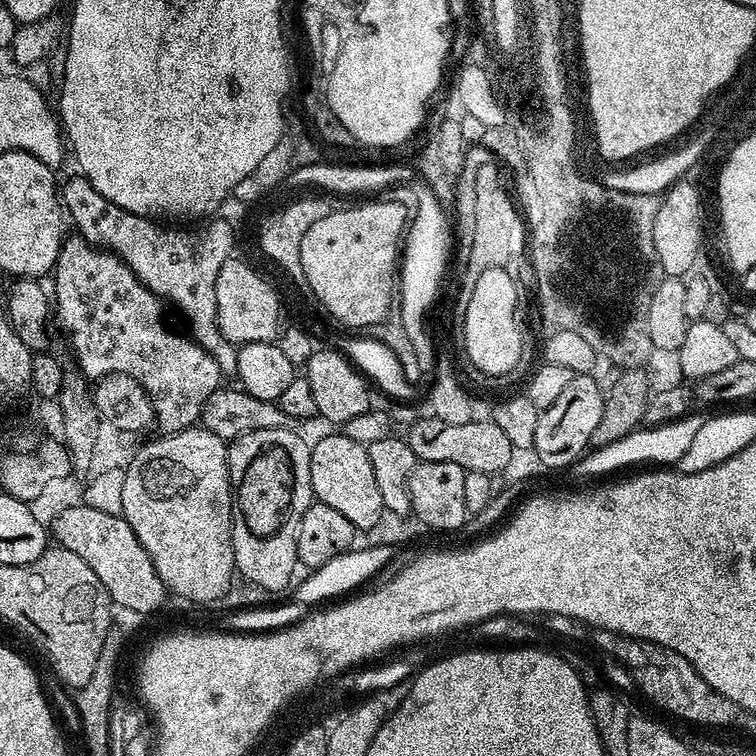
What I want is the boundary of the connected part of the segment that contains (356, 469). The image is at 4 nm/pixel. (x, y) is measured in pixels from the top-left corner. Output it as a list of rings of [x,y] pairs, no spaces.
[[[343,434],[324,436],[310,448],[310,482],[312,495],[319,503],[338,510],[350,518],[358,530],[372,528],[385,515],[382,494],[378,494],[378,485],[374,483],[374,469],[370,466],[370,454],[365,445],[346,438]]]

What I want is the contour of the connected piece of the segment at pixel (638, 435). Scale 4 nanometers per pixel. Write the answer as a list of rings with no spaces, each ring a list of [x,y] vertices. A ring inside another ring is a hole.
[[[689,414],[680,420],[672,420],[668,424],[641,426],[635,432],[626,434],[626,438],[618,438],[618,442],[610,442],[610,446],[592,448],[580,457],[574,465],[574,472],[580,476],[604,476],[607,472],[616,472],[619,468],[628,468],[631,464],[648,464],[644,466],[676,466],[682,454],[689,449],[690,442],[697,435],[705,420],[703,415]]]

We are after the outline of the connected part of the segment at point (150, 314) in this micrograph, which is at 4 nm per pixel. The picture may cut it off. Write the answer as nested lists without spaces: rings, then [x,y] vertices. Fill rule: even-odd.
[[[72,234],[64,241],[56,259],[56,296],[54,292],[54,316],[60,319],[68,340],[72,343],[72,352],[80,368],[88,370],[104,360],[116,360],[120,368],[128,368],[128,375],[133,377],[148,391],[152,408],[156,412],[155,427],[164,434],[185,432],[201,419],[203,406],[207,399],[221,387],[222,373],[218,362],[206,349],[183,331],[171,332],[164,321],[164,308],[160,297],[155,296],[113,252],[84,239],[79,234]]]

